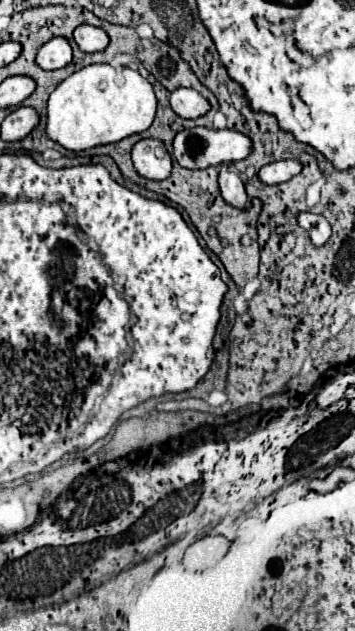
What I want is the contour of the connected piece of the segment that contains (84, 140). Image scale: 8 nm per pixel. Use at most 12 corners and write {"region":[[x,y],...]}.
{"region":[[92,64],[50,94],[46,134],[70,152],[150,128],[152,84]]}

